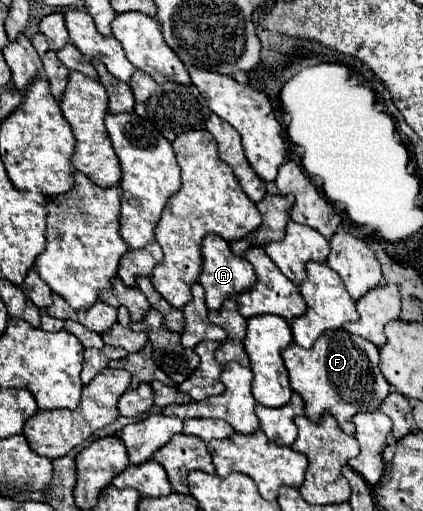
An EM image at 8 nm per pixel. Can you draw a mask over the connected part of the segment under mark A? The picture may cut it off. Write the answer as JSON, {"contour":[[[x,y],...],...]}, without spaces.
{"contour":[[[207,234],[203,240],[203,270],[199,274],[199,284],[205,288],[207,308],[219,310],[227,296],[237,296],[241,292],[247,292],[249,288],[253,288],[253,282],[255,282],[255,270],[249,264],[249,260],[243,256],[235,256],[229,244],[221,236]]]}

